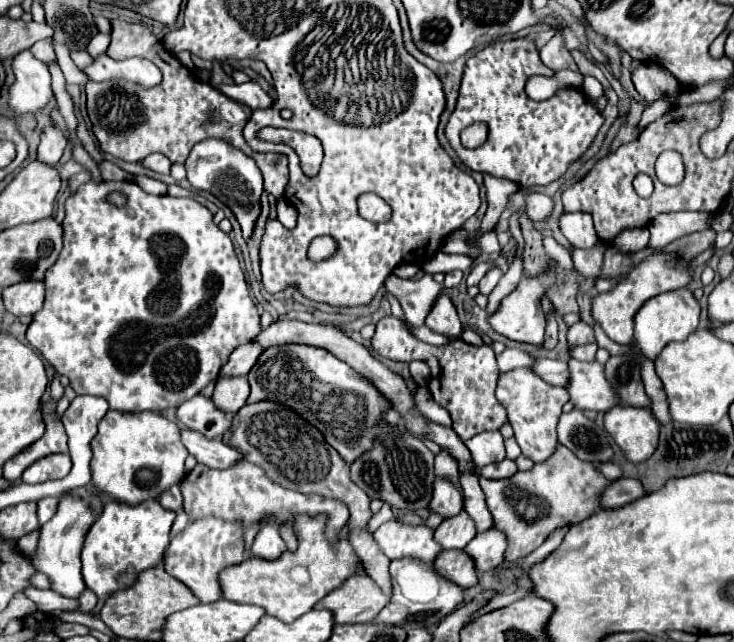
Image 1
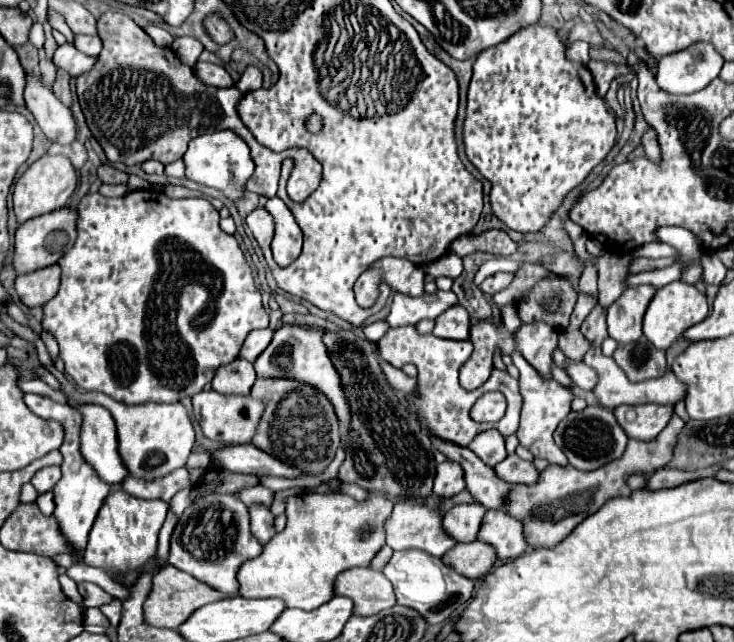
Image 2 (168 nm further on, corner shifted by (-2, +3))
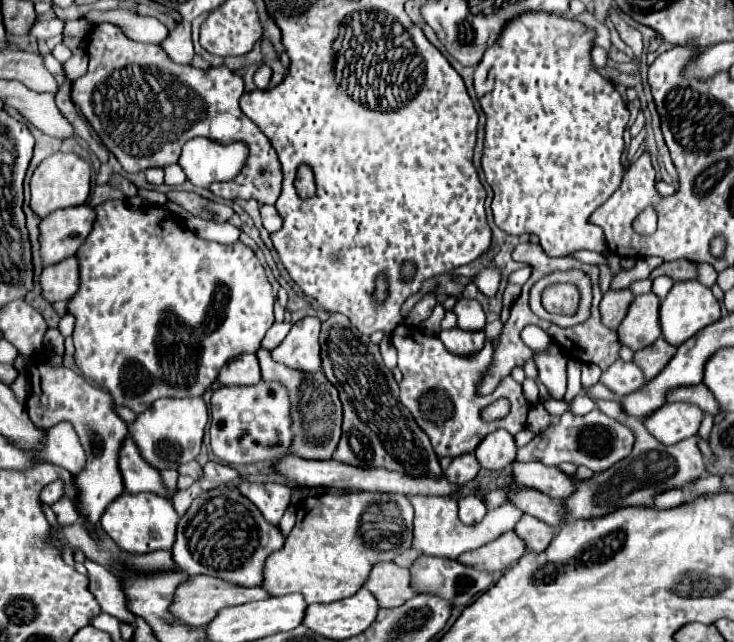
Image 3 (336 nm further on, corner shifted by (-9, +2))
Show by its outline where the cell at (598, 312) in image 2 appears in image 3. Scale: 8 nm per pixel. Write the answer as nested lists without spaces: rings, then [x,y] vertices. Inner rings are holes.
[[[622,289],[622,291],[608,291],[604,293],[602,301],[600,301],[600,315],[602,315],[602,323],[608,327],[608,329],[618,329],[620,321],[624,319],[626,311],[628,311],[628,305],[632,303],[634,295],[628,291],[628,289]]]

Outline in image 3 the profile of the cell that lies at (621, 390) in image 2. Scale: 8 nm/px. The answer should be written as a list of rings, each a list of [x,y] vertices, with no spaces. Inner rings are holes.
[[[704,383],[668,389],[668,391],[666,391],[666,401],[668,401],[668,403],[674,403],[674,401],[686,401],[686,403],[698,405],[702,411],[718,413],[718,403],[716,403],[714,395],[706,389]]]

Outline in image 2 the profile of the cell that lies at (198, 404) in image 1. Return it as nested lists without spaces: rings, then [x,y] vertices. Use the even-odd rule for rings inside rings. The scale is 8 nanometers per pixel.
[[[203,390],[193,396],[193,412],[195,418],[201,424],[203,434],[221,444],[221,446],[231,446],[231,444],[251,444],[257,426],[261,422],[265,404],[253,396],[235,396],[235,394],[219,394],[215,390]]]

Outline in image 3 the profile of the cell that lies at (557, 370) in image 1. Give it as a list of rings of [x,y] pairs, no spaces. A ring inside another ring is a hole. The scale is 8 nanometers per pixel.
[[[614,361],[614,365],[610,365],[606,371],[602,371],[600,383],[606,385],[618,399],[622,399],[624,395],[630,395],[630,393],[642,389],[642,385],[646,381],[644,381],[642,371],[634,363]]]

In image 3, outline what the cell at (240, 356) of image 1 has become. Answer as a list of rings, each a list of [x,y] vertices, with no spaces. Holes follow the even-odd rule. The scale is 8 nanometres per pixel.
[[[274,323],[270,329],[268,329],[268,333],[266,333],[266,337],[262,339],[262,349],[274,349],[274,347],[278,347],[280,343],[282,343],[282,339],[288,335],[288,331],[290,331],[290,323]]]

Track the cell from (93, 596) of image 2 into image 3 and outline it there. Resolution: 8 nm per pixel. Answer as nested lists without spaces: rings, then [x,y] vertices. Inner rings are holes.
[[[86,559],[84,567],[88,569],[90,593],[96,597],[102,611],[116,617],[118,621],[134,623],[134,615],[128,609],[128,601],[124,595],[122,581],[118,577],[114,577],[114,573],[106,571],[102,565],[98,565],[94,561]]]

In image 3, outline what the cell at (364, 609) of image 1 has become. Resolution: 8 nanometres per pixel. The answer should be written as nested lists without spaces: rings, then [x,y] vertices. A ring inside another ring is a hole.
[[[378,563],[370,571],[370,577],[362,585],[370,589],[374,597],[378,597],[380,609],[390,609],[406,603],[416,593],[410,589],[410,575],[408,569],[402,569],[394,563]]]

